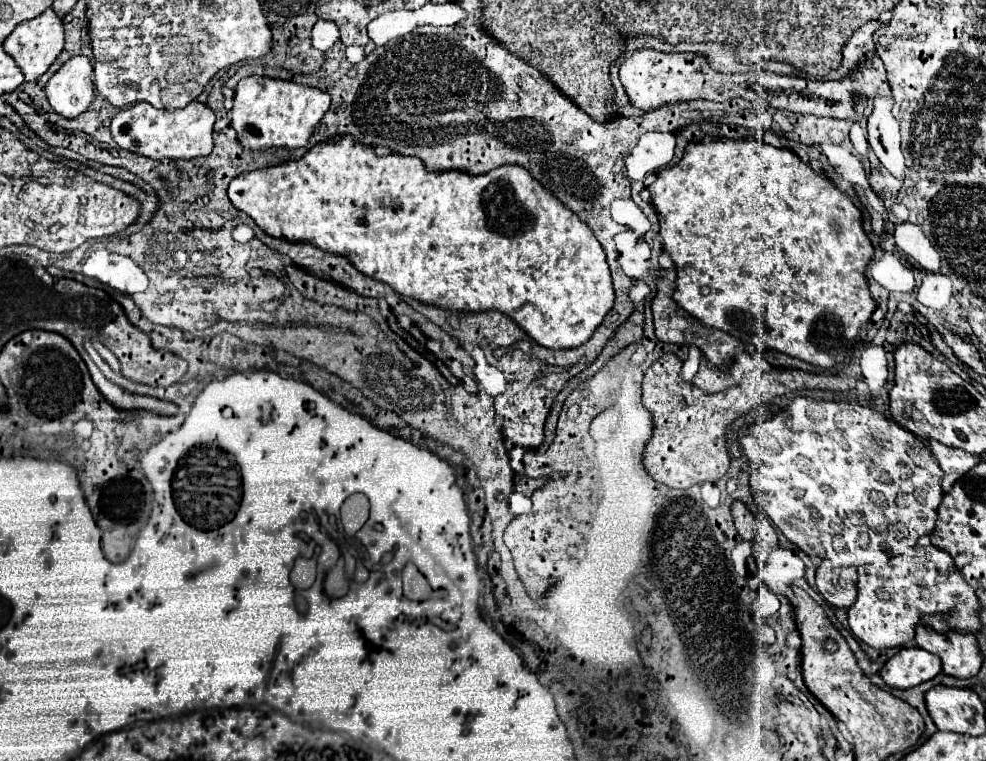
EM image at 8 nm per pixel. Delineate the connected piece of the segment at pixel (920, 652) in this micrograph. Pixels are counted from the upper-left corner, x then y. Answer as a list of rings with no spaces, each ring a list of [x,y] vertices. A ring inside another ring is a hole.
[[[905,647],[893,655],[879,675],[893,689],[911,689],[941,673],[941,659],[921,647]]]

